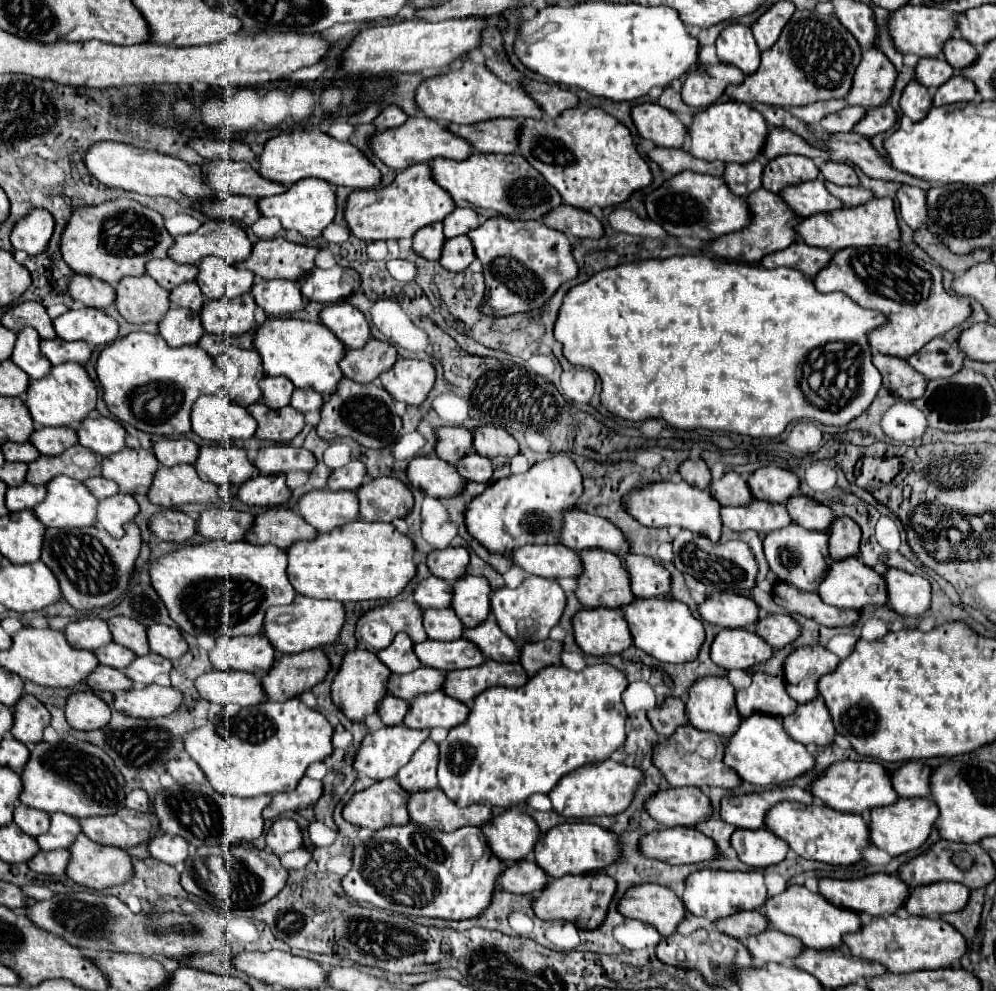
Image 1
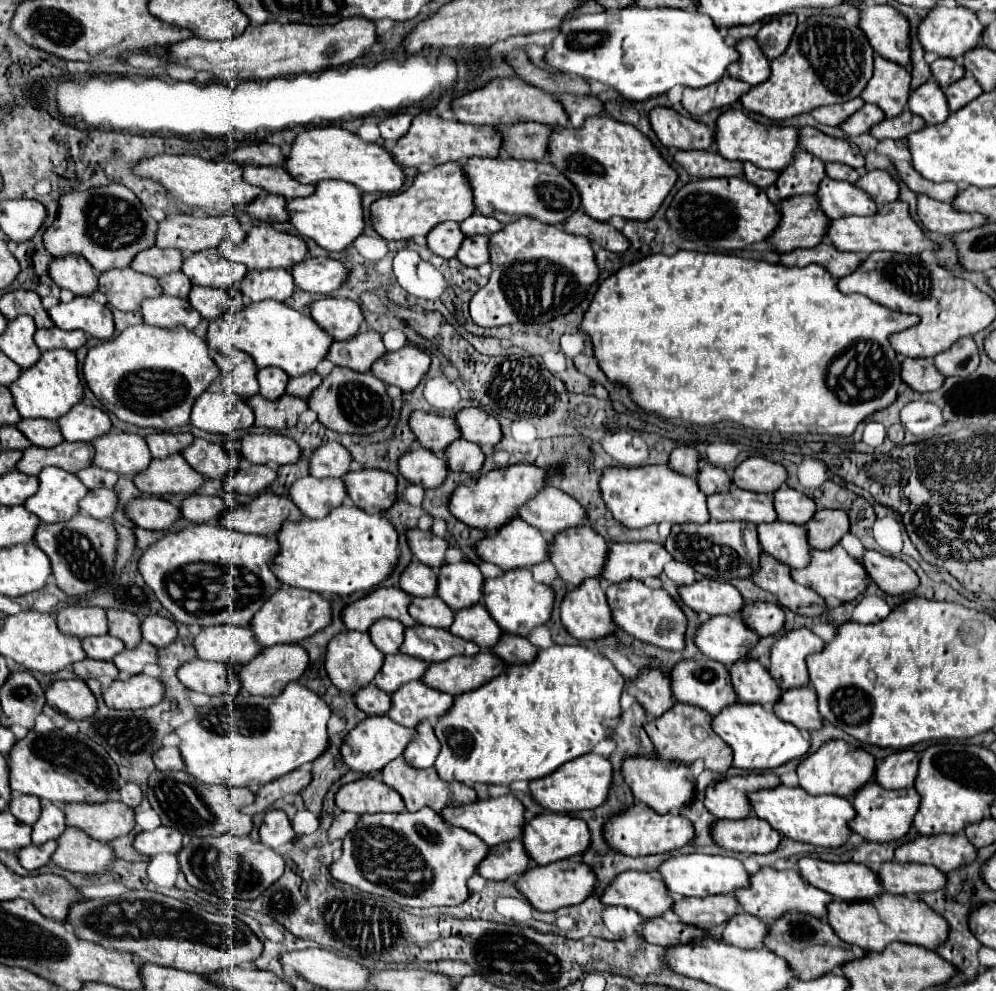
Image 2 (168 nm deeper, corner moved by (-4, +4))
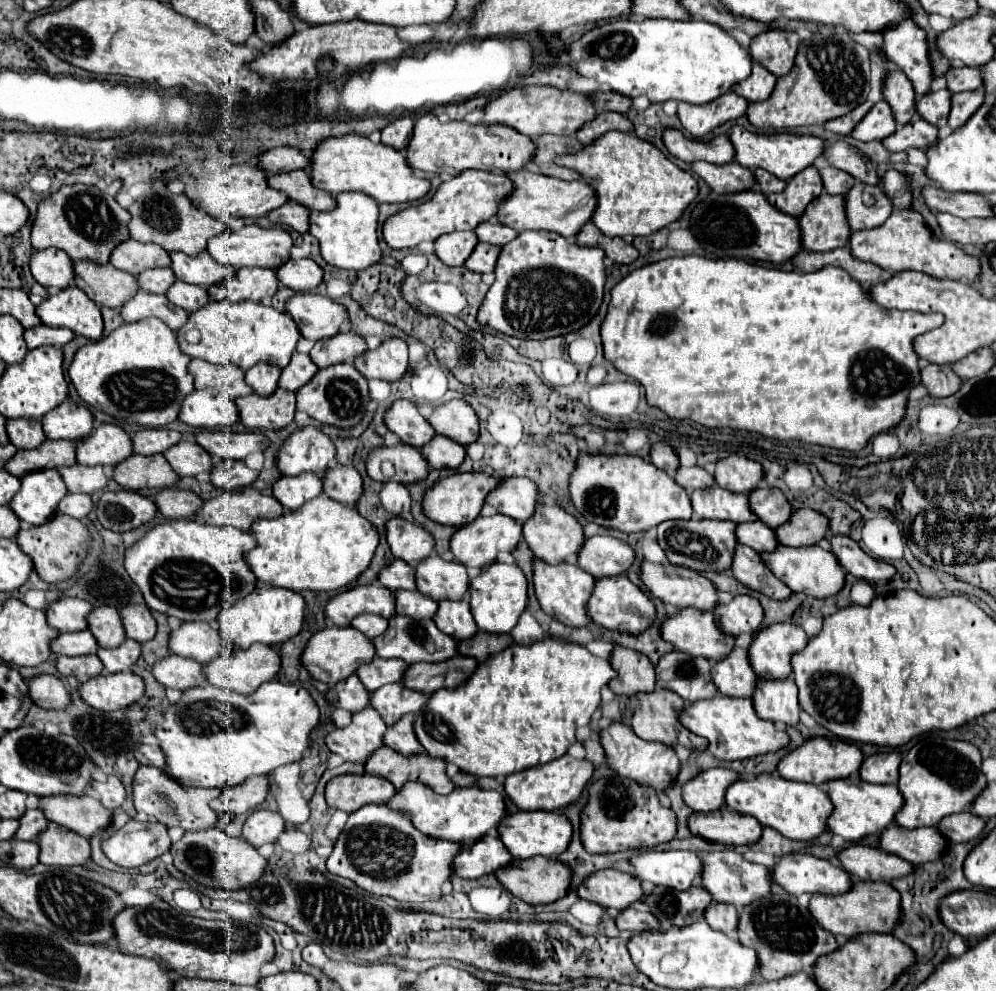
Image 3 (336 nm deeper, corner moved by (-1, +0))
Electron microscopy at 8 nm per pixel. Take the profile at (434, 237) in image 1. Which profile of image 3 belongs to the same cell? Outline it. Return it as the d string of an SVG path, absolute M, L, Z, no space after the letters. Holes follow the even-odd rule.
M456 231L452 235L442 235L440 239L436 239L436 255L446 265L462 267L474 251L476 243L478 239L474 231Z

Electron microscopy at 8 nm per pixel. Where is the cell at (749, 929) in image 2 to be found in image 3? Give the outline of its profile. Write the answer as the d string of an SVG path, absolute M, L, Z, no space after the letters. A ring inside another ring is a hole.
M712 903L712 907L708 907L708 911L704 911L704 919L716 931L722 931L726 935L734 935L736 933L738 911L732 905Z

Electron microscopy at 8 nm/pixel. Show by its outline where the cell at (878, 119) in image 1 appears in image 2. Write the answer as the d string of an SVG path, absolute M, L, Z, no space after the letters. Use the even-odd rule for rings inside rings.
M905 109L901 115L893 117L893 119L883 119L881 123L877 123L875 129L871 129L869 133L875 139L903 139L913 131L919 131L925 125L925 121L919 115L913 115L909 109Z

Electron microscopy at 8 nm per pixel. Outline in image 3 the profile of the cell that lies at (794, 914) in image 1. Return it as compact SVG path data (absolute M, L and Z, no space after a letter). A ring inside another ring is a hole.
M726 849L726 851L696 851L696 855L702 861L700 885L708 889L708 893L714 897L714 901L744 907L744 905L770 893L772 877L770 877L768 867L758 865L758 863L750 863L740 853L730 851L730 849Z

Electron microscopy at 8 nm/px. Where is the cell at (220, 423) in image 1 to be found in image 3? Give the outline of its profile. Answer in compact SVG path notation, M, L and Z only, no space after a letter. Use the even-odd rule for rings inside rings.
M196 389L180 405L180 421L200 429L222 429L238 421L238 409L218 389Z

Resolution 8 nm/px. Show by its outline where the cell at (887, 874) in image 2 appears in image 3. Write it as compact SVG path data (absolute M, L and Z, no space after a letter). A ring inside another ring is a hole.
M850 845L836 853L836 859L854 881L892 881L912 873L912 865L884 849L870 845Z

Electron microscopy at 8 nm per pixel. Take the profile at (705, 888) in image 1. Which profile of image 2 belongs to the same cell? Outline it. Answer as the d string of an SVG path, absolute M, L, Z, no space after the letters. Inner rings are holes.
M677 855L667 859L659 873L663 875L663 881L667 889L673 895L683 897L707 897L707 895L735 895L735 891L749 887L751 875L747 873L743 861L733 857L721 857L721 855Z

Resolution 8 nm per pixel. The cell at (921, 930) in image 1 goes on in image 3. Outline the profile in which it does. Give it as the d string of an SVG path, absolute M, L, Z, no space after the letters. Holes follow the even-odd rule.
M854 881L854 885L842 893L842 895L814 895L810 899L810 913L814 915L814 919L828 929L832 935L844 935L846 939L862 933L862 931L870 931L870 933L890 933L898 921L900 915L900 895L894 887L890 887L890 883L882 881L882 883L860 883Z

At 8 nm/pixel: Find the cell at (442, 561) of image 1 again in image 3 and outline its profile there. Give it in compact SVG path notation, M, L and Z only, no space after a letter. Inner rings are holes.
M400 517L386 521L386 541L392 555L410 565L416 565L434 551L434 537L424 527Z

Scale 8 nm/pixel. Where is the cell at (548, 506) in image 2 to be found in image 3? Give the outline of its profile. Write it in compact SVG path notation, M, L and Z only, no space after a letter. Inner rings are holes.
M502 477L498 481L496 489L492 489L490 495L486 497L486 503L492 505L502 515L508 515L508 517L512 517L516 521L526 521L528 517L532 517L538 499L540 499L540 491L530 479L526 479L526 477Z

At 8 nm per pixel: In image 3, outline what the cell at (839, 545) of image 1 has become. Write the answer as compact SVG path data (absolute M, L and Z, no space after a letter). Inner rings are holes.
M796 509L786 523L774 529L780 545L806 547L824 539L828 531L828 519L814 509Z

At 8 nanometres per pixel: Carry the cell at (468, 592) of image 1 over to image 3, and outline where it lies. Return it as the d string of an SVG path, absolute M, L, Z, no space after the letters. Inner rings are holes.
M432 553L416 565L416 589L434 601L462 599L468 591L466 567Z

